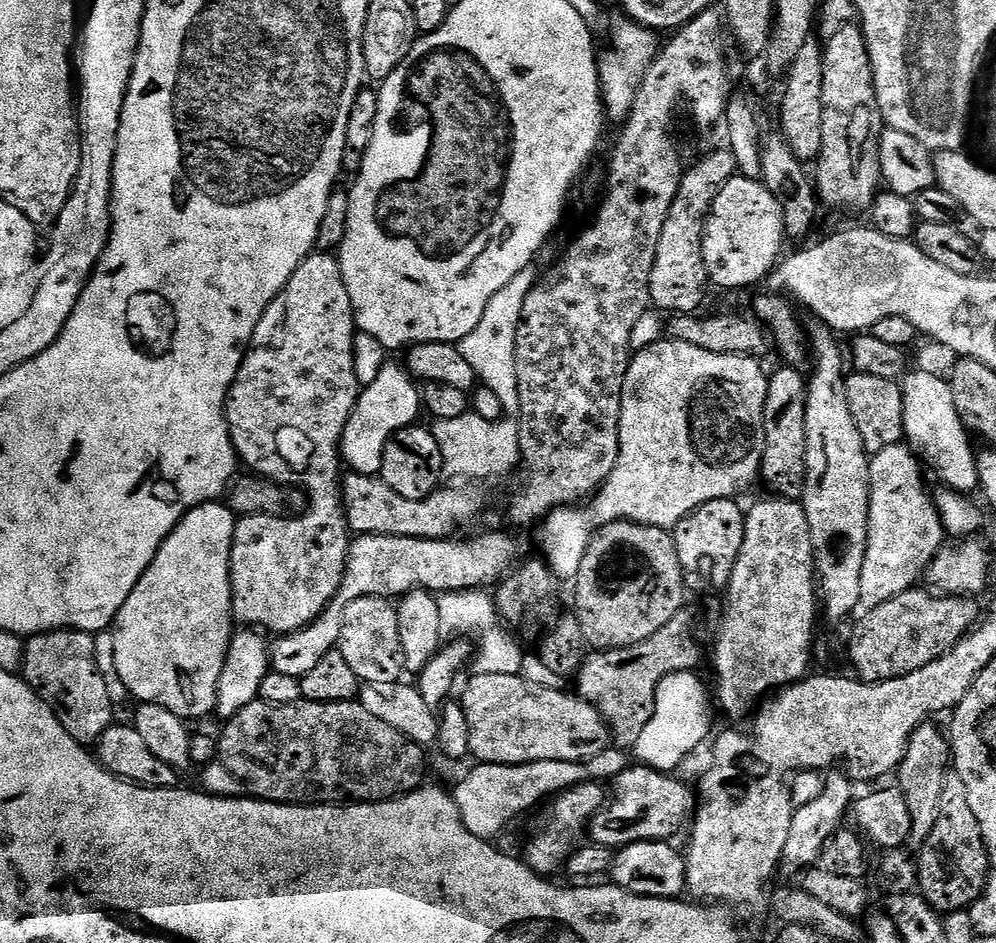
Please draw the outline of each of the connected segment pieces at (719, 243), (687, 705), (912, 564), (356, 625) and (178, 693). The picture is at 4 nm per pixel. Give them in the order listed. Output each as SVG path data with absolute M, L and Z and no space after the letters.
M739 174L731 176L726 186L720 188L718 198L714 198L712 212L704 226L703 254L709 281L720 288L748 288L759 280L760 283L767 281L782 259L784 244L784 211L778 198L774 198L774 194L770 194L768 187L760 180L751 180L749 176Z
M693 671L672 672L659 683L655 692L655 712L632 747L635 761L643 767L671 773L709 736L712 696L696 675Z
M904 442L886 446L869 459L870 518L866 562L862 562L862 594L860 603L865 609L882 606L898 594L911 592L927 573L928 563L946 544L944 523L920 477L922 464Z
M383 596L358 598L344 607L344 621L338 651L347 664L354 669L354 674L364 684L386 682L395 684L401 679L400 672L405 671L404 658L400 652L398 634L398 614L396 604Z
M227 503L199 504L164 539L114 625L118 675L137 701L166 706L185 722L216 711L218 680L234 635L232 543L238 516Z

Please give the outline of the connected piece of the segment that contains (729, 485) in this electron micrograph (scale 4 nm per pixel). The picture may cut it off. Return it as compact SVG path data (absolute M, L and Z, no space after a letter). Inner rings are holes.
M667 338L633 355L628 361L622 390L620 453L614 470L610 470L610 478L583 506L556 508L539 525L542 556L557 581L575 581L592 537L607 524L629 520L642 526L672 530L682 518L698 510L698 506L739 497L739 492L746 491L758 480L768 441L764 415L769 373L763 372L760 364L759 359L750 356L710 354L710 350L690 346L690 342Z

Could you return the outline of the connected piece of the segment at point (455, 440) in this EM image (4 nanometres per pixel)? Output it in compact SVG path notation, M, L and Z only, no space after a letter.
M469 410L462 418L450 418L443 421L442 447L444 449L444 467L456 476L469 476L472 480L488 480L491 476L500 476L521 463L520 426L515 419L503 418L487 421L478 413Z

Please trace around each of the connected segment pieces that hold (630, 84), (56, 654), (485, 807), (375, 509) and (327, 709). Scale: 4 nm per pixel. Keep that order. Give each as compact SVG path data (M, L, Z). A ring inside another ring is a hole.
M631 18L616 20L612 24L612 48L608 48L599 57L600 86L604 97L606 116L609 121L624 122L632 112L638 90L644 82L644 76L656 60L658 43L657 33L651 28L636 23Z
M65 630L31 637L24 645L22 679L52 707L68 733L85 746L99 742L104 731L114 723L114 705L99 672L95 640L93 633Z
M609 746L601 754L582 763L576 762L557 762L553 759L543 762L532 762L524 764L482 764L477 763L475 769L461 782L457 788L453 789L453 800L462 814L463 824L475 837L483 840L495 839L510 822L514 821L518 816L530 810L533 811L538 805L544 801L558 796L567 789L572 789L576 785L610 782L616 776L625 771L629 767L630 760L628 754L619 747Z
M349 471L342 480L344 516L353 533L362 536L401 536L423 540L447 540L455 537L467 524L480 516L484 502L472 488L447 488L441 486L426 498L402 498L390 490L379 476L367 476Z
M301 698L297 704L268 704L265 700L257 699L250 706L238 710L223 725L224 733L218 736L218 760L224 764L226 770L231 772L235 778L240 779L247 791L257 800L269 800L275 804L303 804L311 806L314 804L334 804L343 806L345 804L380 804L383 800L398 800L402 796L408 796L412 792L418 791L425 783L424 771L428 764L424 761L425 749L419 744L415 744L406 734L394 730L394 726L382 722L382 718L374 718L366 706L356 700L346 702L314 702Z

